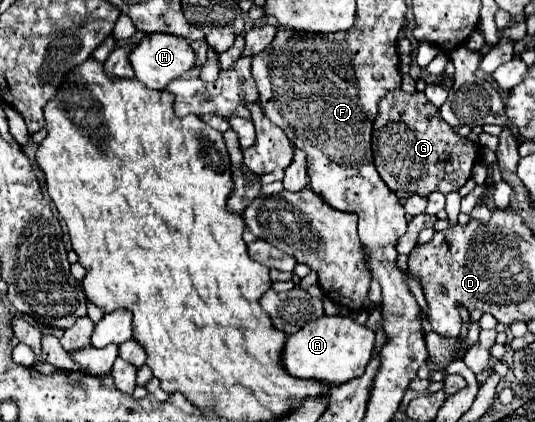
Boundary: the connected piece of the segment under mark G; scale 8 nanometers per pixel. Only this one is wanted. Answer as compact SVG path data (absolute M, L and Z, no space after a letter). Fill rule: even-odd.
M400 88L390 90L378 104L372 154L380 178L392 192L418 194L422 198L428 198L432 192L458 192L472 176L474 164L482 158L480 146L470 138L456 136L424 92L404 92Z

